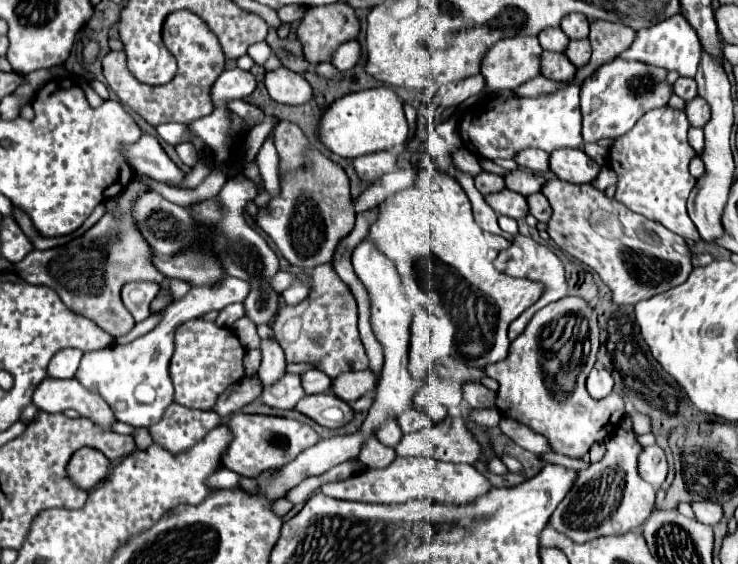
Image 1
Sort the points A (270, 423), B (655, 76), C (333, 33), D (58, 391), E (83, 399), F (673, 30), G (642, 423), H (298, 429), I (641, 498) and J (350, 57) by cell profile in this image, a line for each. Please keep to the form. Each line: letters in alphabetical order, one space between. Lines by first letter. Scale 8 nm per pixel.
A H
B
C
D E
F
G
I
J

